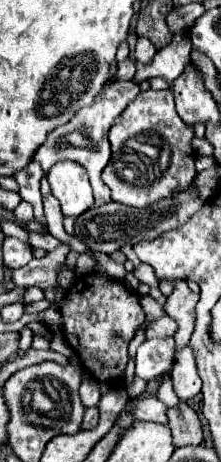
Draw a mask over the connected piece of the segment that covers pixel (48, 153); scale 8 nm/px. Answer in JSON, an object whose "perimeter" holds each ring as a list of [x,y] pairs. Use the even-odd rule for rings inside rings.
{"perimeter":[[[109,81],[109,83],[105,83],[103,91],[95,97],[95,103],[89,105],[89,107],[83,107],[81,111],[77,111],[75,117],[69,123],[53,129],[47,135],[47,141],[33,155],[33,161],[41,164],[45,175],[54,164],[58,161],[63,161],[63,158],[81,163],[87,169],[87,173],[89,173],[89,181],[91,181],[93,189],[94,204],[89,209],[94,209],[99,207],[99,205],[103,205],[103,203],[107,203],[107,201],[111,201],[110,189],[101,181],[101,171],[105,169],[105,165],[109,163],[109,157],[111,157],[111,145],[109,145],[109,139],[107,139],[107,131],[113,125],[113,121],[125,111],[125,107],[137,95],[139,95],[139,87],[133,81],[127,81],[127,83]],[[63,137],[67,137],[71,144],[69,147],[61,147],[59,143],[55,143],[55,139],[63,139]]]}

